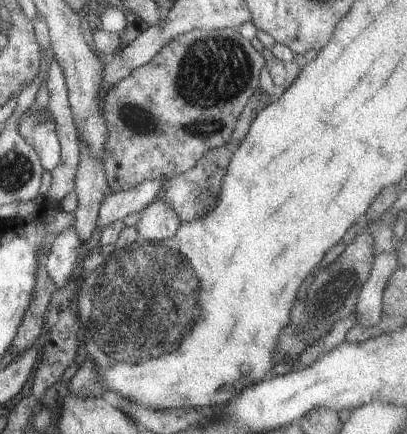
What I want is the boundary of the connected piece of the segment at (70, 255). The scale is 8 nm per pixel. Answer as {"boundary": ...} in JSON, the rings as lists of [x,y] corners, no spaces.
{"boundary":[[[74,226],[64,228],[54,236],[45,256],[45,265],[56,288],[65,286],[80,258],[82,242]]]}

